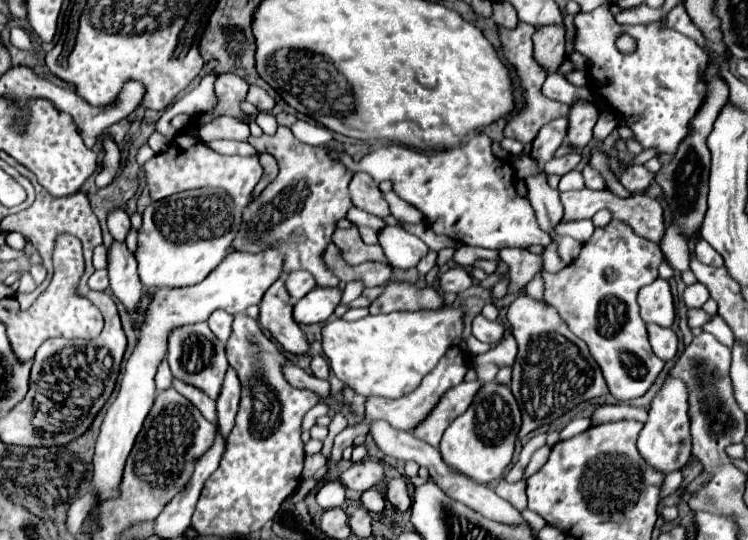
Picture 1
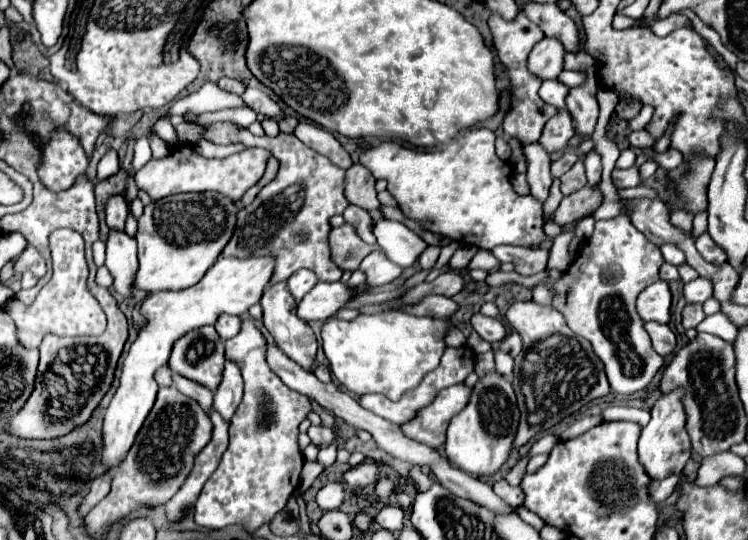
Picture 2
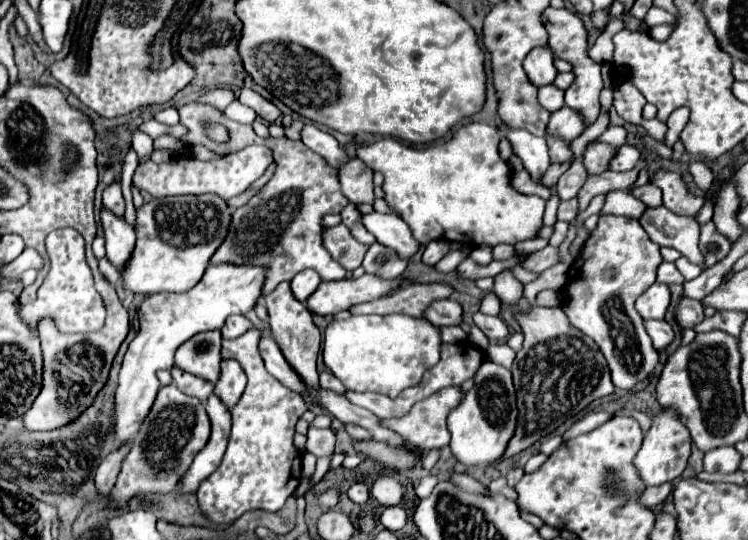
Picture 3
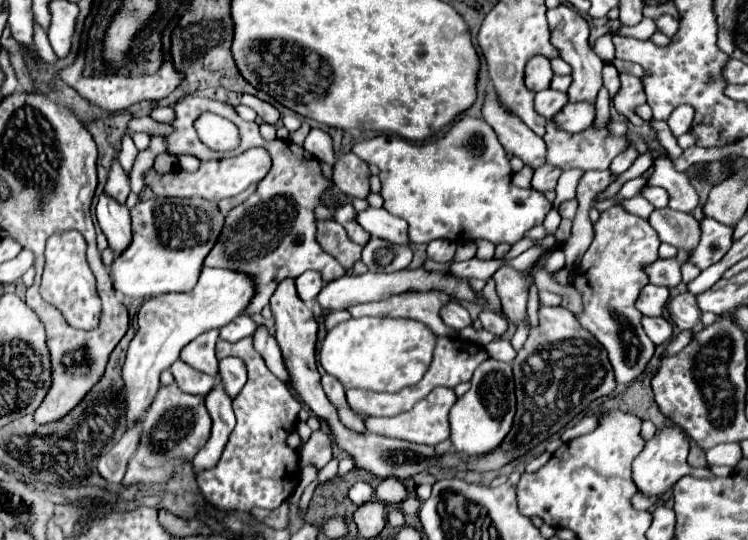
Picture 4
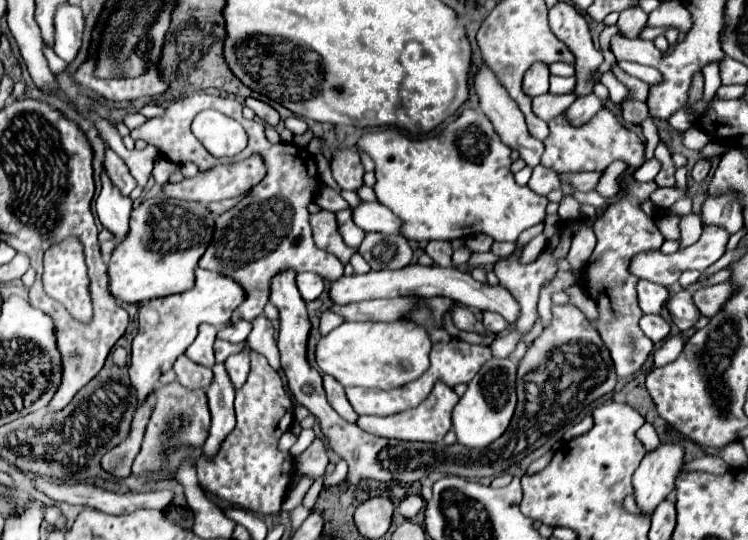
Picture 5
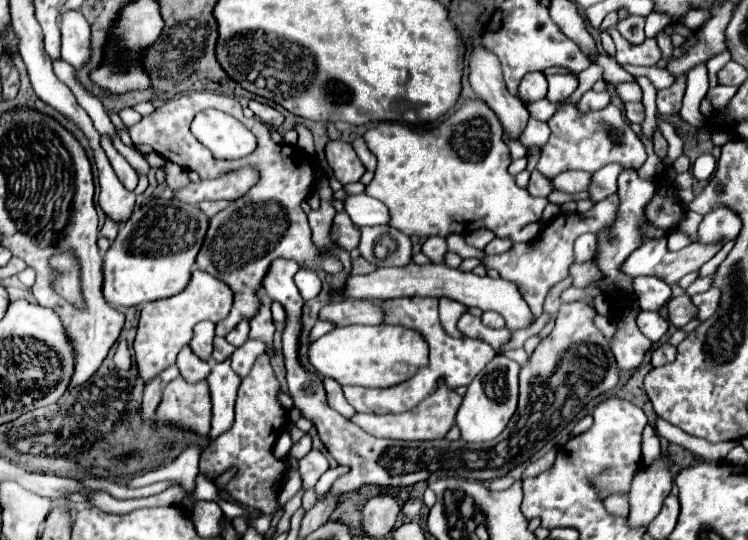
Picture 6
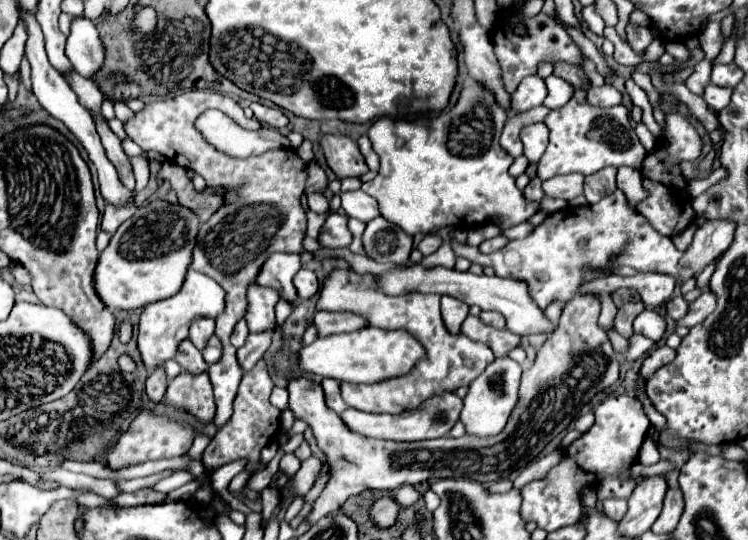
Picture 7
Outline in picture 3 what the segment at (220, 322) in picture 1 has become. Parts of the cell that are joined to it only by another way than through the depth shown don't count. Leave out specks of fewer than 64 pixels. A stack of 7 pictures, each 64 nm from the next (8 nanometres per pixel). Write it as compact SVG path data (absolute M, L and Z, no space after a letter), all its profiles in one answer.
M230 316L228 320L226 320L226 324L222 326L222 338L228 338L228 340L234 340L234 338L238 338L238 336L242 336L244 332L248 332L248 330L252 330L254 328L254 324L246 318L246 316Z

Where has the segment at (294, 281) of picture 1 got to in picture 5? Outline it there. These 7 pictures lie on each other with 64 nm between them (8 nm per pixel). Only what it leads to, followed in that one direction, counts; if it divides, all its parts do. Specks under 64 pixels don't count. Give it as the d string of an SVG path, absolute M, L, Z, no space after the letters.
M300 272L296 274L296 284L298 284L298 290L302 294L302 298L308 302L308 300L316 300L322 290L324 290L324 282L318 274L314 272Z

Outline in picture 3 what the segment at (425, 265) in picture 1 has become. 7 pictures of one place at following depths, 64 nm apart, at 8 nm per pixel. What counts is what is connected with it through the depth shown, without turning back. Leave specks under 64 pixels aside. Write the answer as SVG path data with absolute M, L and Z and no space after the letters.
M434 240L434 242L430 242L430 244L426 246L422 260L424 260L424 264L434 266L434 264L440 262L448 252L450 252L450 242L446 242L446 240Z

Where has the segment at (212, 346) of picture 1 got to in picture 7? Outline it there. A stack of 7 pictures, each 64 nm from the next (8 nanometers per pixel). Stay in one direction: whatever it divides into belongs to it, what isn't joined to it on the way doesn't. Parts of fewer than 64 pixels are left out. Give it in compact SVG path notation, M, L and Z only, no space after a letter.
M200 318L190 328L190 340L202 350L208 342L208 338L214 334L214 320L212 318Z

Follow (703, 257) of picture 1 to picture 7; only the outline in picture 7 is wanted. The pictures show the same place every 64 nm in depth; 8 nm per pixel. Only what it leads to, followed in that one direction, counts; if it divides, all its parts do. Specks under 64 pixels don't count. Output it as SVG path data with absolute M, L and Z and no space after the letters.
M620 190L606 196L598 204L566 206L564 210L546 216L546 220L534 226L528 236L508 240L504 248L492 254L480 254L477 247L458 242L454 242L454 250L458 256L468 258L471 262L492 266L496 276L526 282L530 296L536 300L536 304L540 304L540 308L546 308L554 300L568 302L574 298L578 288L586 284L582 274L584 266L602 268L618 276L662 272L676 278L680 272L678 260L682 256L668 236L656 232L642 214L628 208L628 202Z

